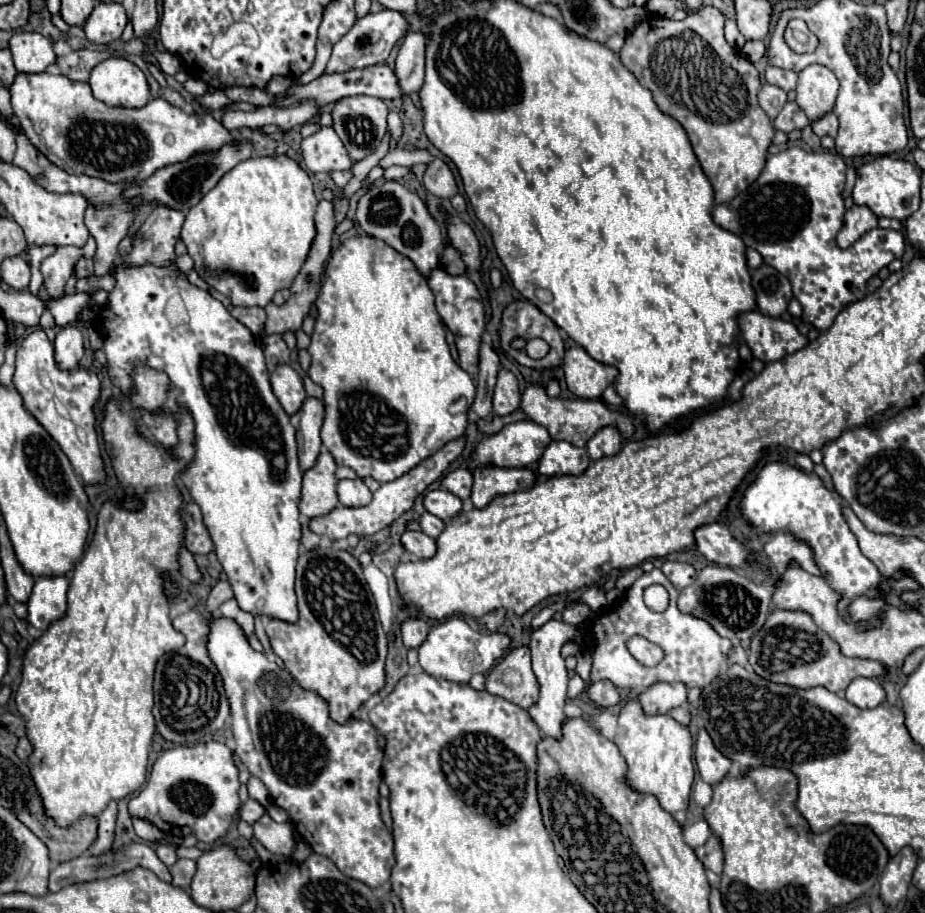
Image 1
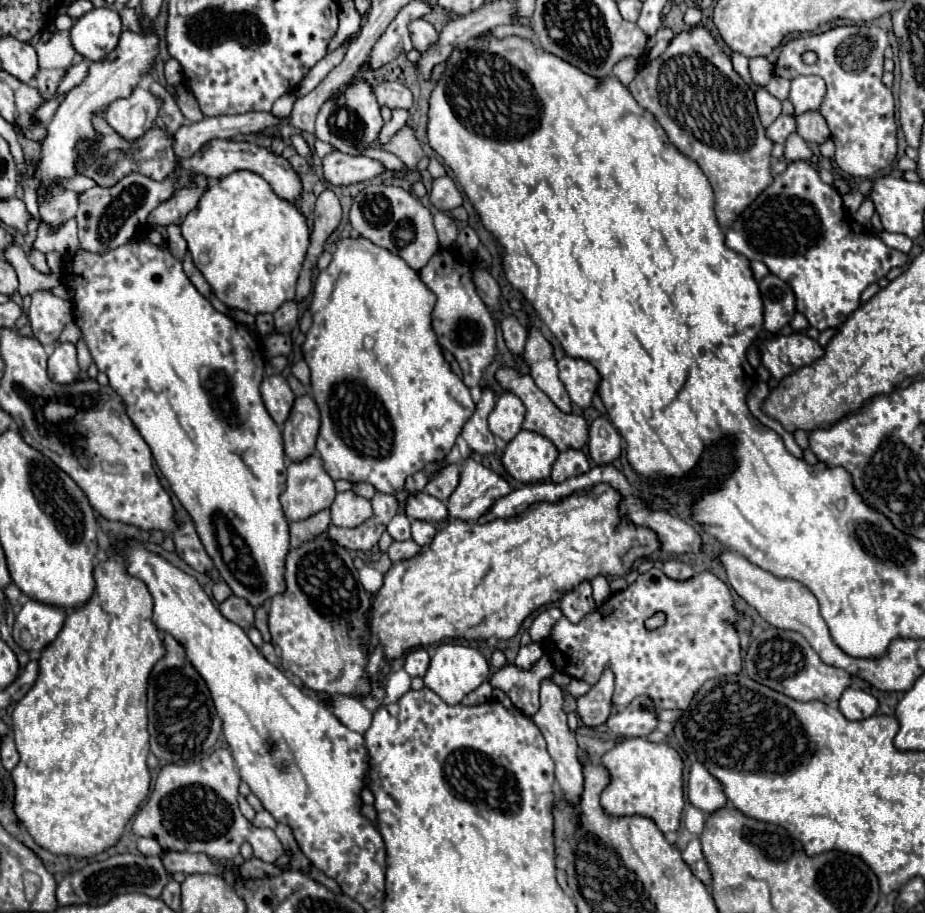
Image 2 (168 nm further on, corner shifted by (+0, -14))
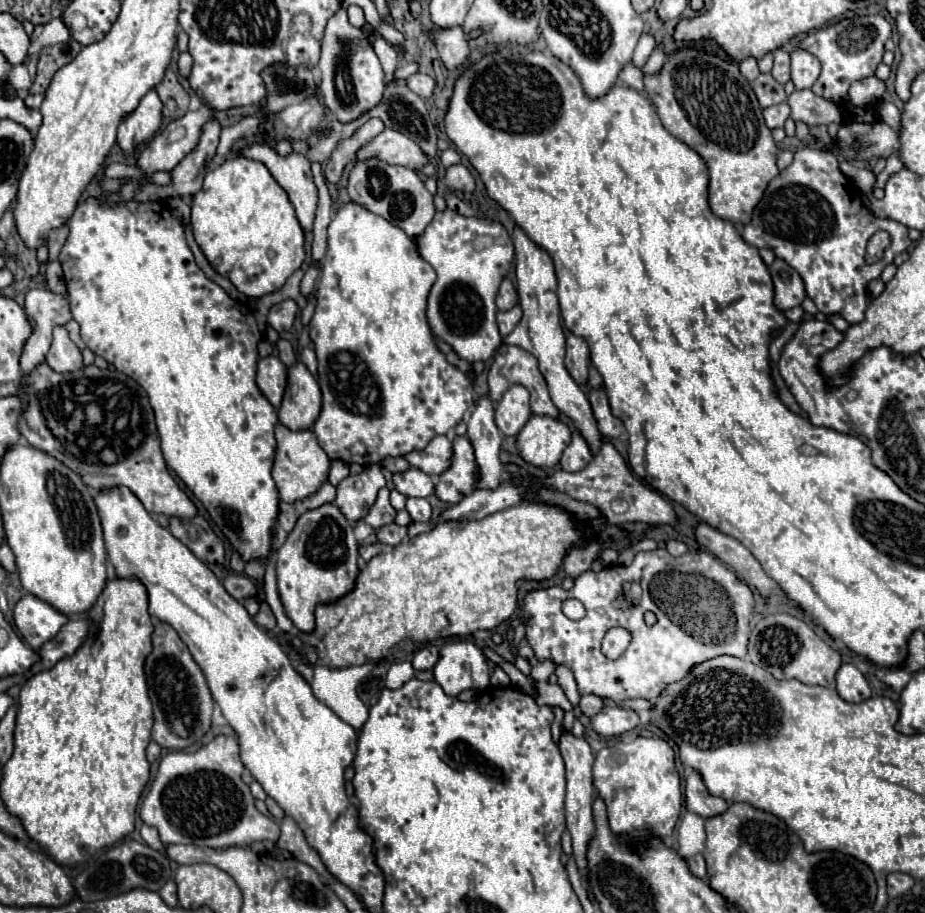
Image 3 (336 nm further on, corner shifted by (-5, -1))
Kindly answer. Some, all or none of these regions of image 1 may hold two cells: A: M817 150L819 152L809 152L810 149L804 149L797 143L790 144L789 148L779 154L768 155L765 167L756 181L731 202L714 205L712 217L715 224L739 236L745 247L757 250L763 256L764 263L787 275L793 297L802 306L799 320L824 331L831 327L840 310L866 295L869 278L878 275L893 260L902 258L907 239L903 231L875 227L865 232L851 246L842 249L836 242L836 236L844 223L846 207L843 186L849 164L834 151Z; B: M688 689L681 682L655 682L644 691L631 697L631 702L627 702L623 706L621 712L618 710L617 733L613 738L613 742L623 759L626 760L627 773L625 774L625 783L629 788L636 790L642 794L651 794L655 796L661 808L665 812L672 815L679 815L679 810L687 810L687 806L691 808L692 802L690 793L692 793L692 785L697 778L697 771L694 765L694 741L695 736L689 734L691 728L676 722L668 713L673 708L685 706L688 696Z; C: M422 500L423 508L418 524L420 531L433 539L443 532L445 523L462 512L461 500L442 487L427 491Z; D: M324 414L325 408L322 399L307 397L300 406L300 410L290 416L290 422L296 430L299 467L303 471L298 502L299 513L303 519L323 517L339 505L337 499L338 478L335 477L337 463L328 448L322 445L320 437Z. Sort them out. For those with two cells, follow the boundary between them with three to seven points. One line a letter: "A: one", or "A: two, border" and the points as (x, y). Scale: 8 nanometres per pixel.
A: one
B: two, border (634, 696), (645, 713), (649, 715), (667, 714)
C: two, border (422, 510), (428, 511), (446, 522)
D: two, border (322, 445), (314, 464), (303, 471)

